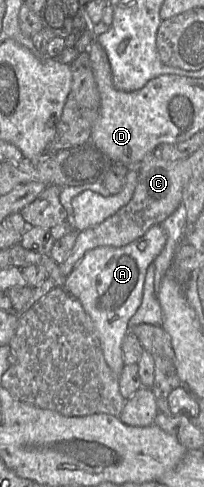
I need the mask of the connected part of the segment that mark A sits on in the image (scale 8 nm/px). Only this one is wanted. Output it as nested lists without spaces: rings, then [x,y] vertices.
[[[154,225],[142,237],[126,246],[90,250],[63,281],[63,288],[80,301],[91,318],[105,361],[118,376],[124,367],[122,342],[129,332],[128,322],[141,304],[147,268],[163,250],[166,239],[163,228]]]

